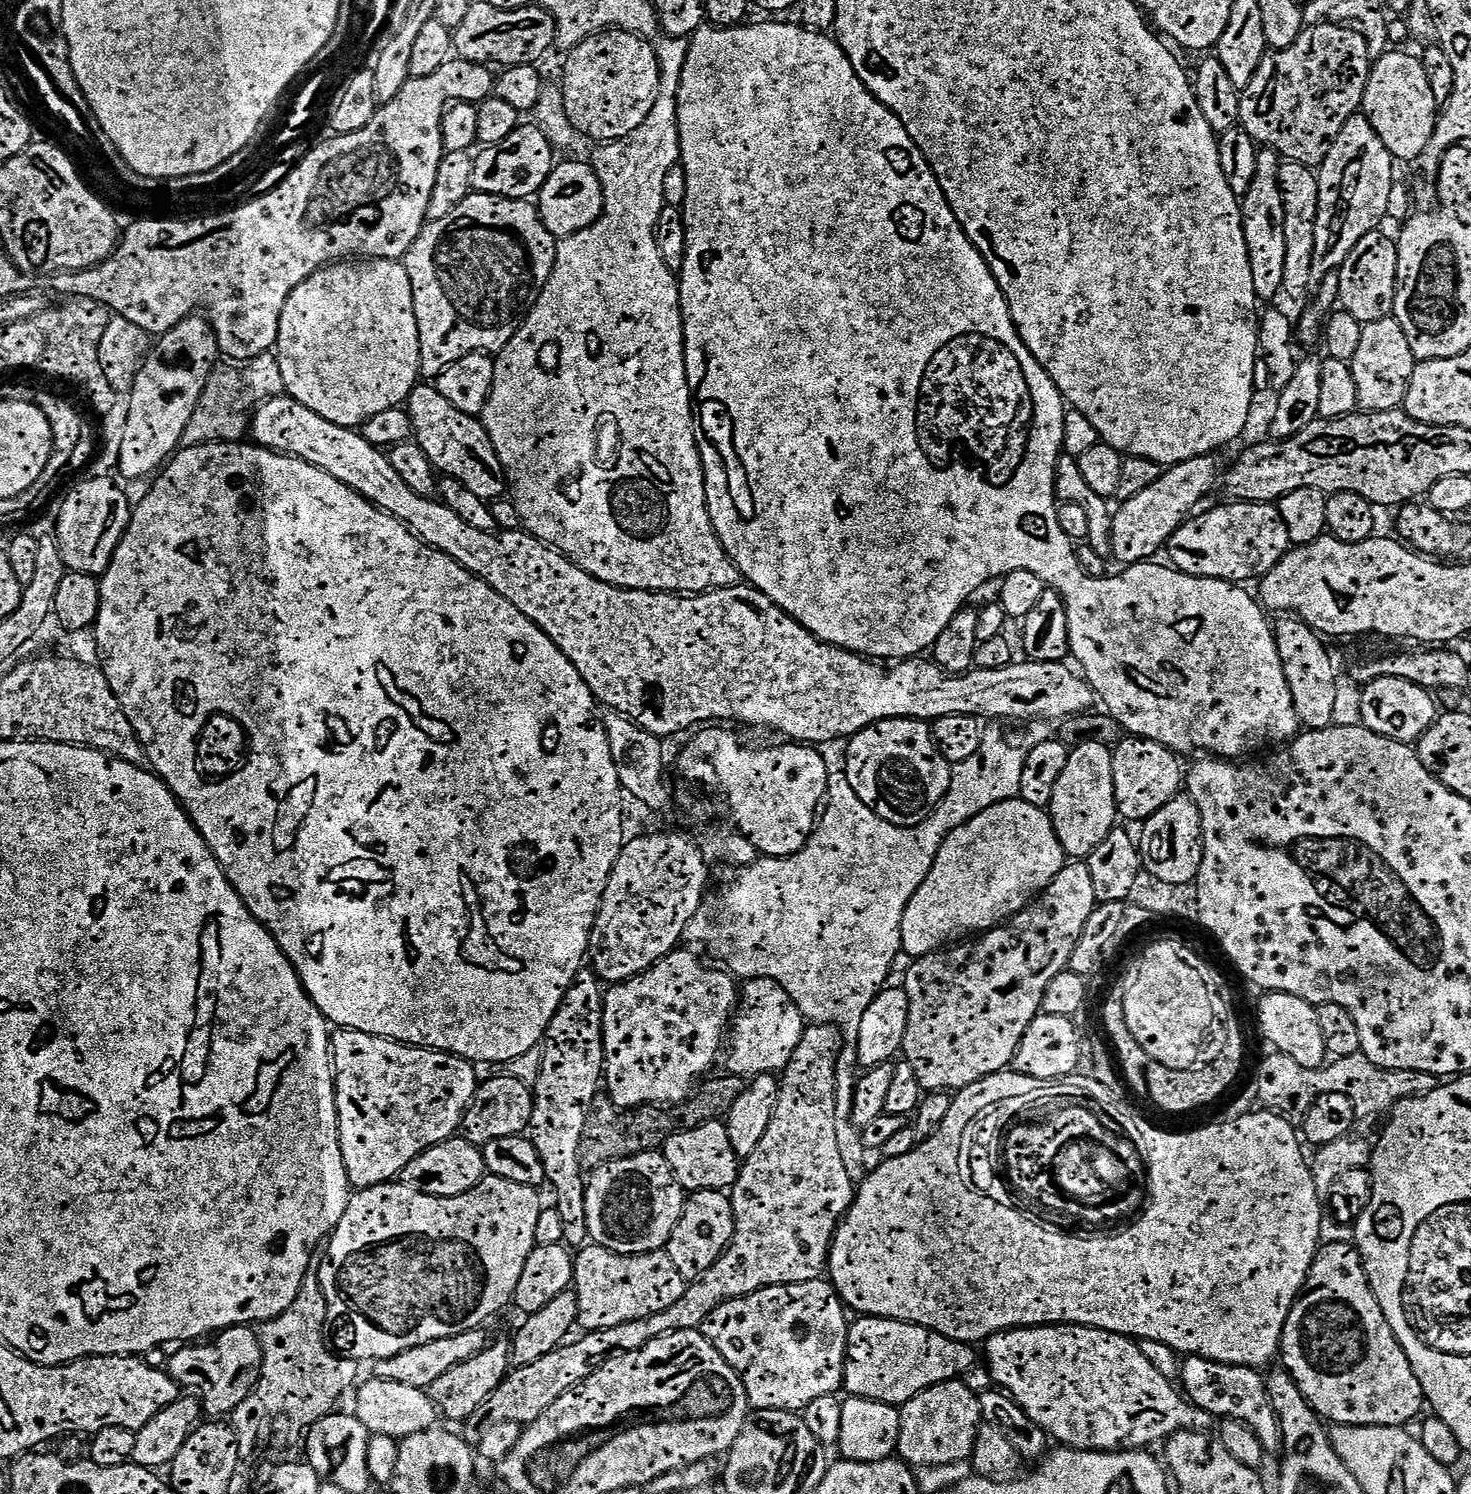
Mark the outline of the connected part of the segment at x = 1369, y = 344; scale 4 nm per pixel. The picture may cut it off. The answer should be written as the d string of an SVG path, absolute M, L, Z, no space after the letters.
M1394 318L1363 325L1358 354L1350 361L1358 390L1357 405L1365 412L1394 412L1403 405L1418 363L1402 326Z

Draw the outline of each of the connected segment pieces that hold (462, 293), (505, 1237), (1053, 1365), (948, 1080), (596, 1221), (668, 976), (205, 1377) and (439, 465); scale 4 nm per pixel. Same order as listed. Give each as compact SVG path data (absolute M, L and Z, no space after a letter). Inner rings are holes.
M472 192L457 208L450 210L450 214L446 214L446 218L425 223L414 246L410 246L407 256L402 261L410 274L410 286L414 294L414 314L418 318L418 334L420 335L420 374L425 381L435 381L436 377L441 376L451 364L475 352L499 354L504 351L505 346L512 341L514 334L524 324L525 318L531 314L532 307L538 302L538 298L554 270L557 243L557 237L552 236L550 230L546 230L540 217L540 209L535 203L491 196L485 192Z
M489 1175L481 1180L474 1190L466 1194L458 1194L454 1198L436 1197L434 1200L428 1200L430 1194L416 1196L418 1190L404 1192L404 1184L399 1182L379 1184L373 1188L361 1188L351 1197L351 1206L339 1220L339 1226L327 1241L328 1260L323 1262L320 1273L318 1273L320 1288L324 1291L325 1298L328 1299L329 1319L326 1326L330 1335L330 1346L337 1355L343 1357L344 1360L357 1362L365 1362L364 1360L375 1362L394 1358L394 1354L402 1354L402 1350L410 1350L408 1344L412 1347L426 1346L426 1342L434 1342L438 1338L450 1338L466 1330L474 1330L487 1325L487 1320L495 1312L500 1312L507 1304L513 1303L516 1287L522 1278L526 1262L532 1254L528 1248L534 1251L538 1246L536 1231L539 1218L536 1216L536 1199L541 1196L541 1193L535 1188L531 1192L524 1192L524 1186L512 1188L512 1182L500 1184L501 1181L502 1178Z
M1041 1324L1039 1328L1009 1328L1006 1332L999 1332L993 1336L989 1336L983 1345L984 1352L988 1355L986 1367L995 1383L1001 1384L1003 1391L1007 1395L1012 1396L1014 1400L1024 1409L1026 1414L1034 1420L1048 1433L1053 1441L1056 1440L1060 1444L1065 1444L1070 1450L1083 1450L1087 1452L1119 1452L1121 1450L1144 1450L1150 1445L1159 1445L1161 1442L1167 1441L1169 1436L1175 1432L1185 1431L1186 1424L1180 1417L1180 1396L1182 1400L1182 1392L1179 1387L1170 1387L1170 1381L1160 1374L1150 1362L1150 1358L1146 1358L1146 1354L1142 1354L1139 1343L1126 1337L1119 1336L1113 1332L1107 1332L1101 1328L1087 1328L1081 1324Z
M1003 926L971 942L960 942L913 959L911 963L908 977L902 981L910 1002L902 1052L921 1085L928 1090L959 1090L980 1077L1005 1071L1024 1035L1025 1040L1029 1035L1028 1027L1032 1019L1034 1024L1044 1003L1044 992L1057 976L1054 972L1044 972L1048 956L1040 956L1040 960L1032 956L1028 936L1020 944L1016 932L1009 938ZM959 1048L972 1052L972 1061L965 1072L951 1072L947 1060L954 1059Z
M651 1151L627 1156L625 1160L613 1160L601 1172L591 1173L588 1193L588 1235L591 1243L601 1244L612 1252L627 1256L641 1256L647 1252L667 1249L670 1238L684 1213L686 1189L680 1185L670 1162L663 1154Z
M684 951L671 952L650 971L632 980L623 980L621 984L613 984L604 993L603 1083L606 1096L608 1092L609 1098L623 1110L684 1103L692 1095L697 1081L711 1073L708 1071L712 1063L719 1056L721 1059L730 1021L738 1008L737 981L727 971L719 967L707 968L694 953Z
M248 1326L225 1328L211 1342L197 1343L193 1352L188 1348L180 1346L173 1351L177 1352L166 1365L168 1375L181 1389L190 1387L192 1380L196 1383L195 1395L202 1401L203 1411L212 1415L209 1417L224 1418L227 1412L235 1413L237 1406L255 1392L264 1371L264 1345L259 1335Z
M428 382L417 383L416 388L408 395L406 410L412 419L415 443L422 448L437 473L456 479L471 494L509 491L510 484L502 462L490 442L488 432L477 417L446 402L439 390Z

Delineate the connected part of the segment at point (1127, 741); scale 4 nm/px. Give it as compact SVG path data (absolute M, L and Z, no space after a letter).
M1125 738L1115 745L1112 753L1114 782L1116 786L1116 805L1121 817L1143 822L1148 820L1173 798L1182 792L1182 768L1177 753L1171 748L1163 748L1153 740Z

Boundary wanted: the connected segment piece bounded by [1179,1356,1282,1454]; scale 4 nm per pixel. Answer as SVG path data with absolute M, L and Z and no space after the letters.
M1189 1356L1183 1361L1179 1379L1184 1380L1182 1388L1187 1399L1189 1396L1202 1411L1209 1412L1215 1418L1237 1420L1252 1428L1260 1436L1265 1453L1281 1451L1280 1419L1268 1397L1265 1377L1257 1369L1214 1362L1201 1356Z

